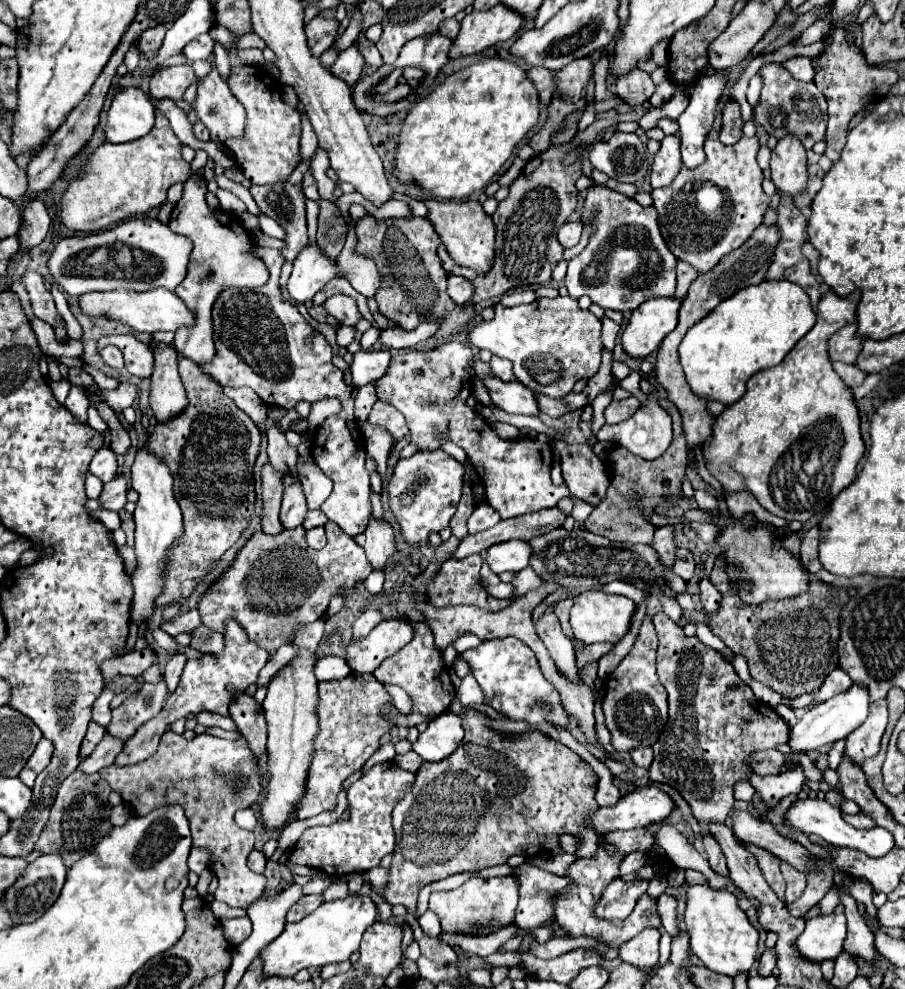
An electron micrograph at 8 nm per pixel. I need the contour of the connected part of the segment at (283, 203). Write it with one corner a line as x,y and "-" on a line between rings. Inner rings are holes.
276,182
266,186
250,186
250,194
256,200
260,212
274,218
286,230
286,246
280,250
286,262
294,262
304,246
308,246
304,194
300,186
288,182

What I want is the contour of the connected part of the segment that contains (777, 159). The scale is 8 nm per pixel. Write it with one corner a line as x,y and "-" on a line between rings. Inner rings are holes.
786,136
782,140
778,140
778,146
772,150
772,160
770,160
770,170
772,170
772,182
778,188
780,194
784,196
798,196
804,194
808,190
808,170
806,170
806,150
800,144
800,140
796,140
794,136

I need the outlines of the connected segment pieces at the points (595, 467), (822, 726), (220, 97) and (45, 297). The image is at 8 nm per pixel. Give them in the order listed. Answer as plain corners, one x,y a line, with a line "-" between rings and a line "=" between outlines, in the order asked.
556,440
552,448
562,458
562,476
572,496
596,506
610,484
604,462
586,444
566,444
=
854,684
852,688
848,688
848,692
834,696
832,700
826,700
822,704
816,704
812,710
808,710
798,724
792,728
790,732
790,746
794,752
812,752
822,748
824,744
834,744
842,738
846,738
852,730
856,730
868,716
868,704
870,704
870,696
868,696
868,688
864,688
862,684
=
216,66
198,82
194,110
200,122
208,128
210,140
220,146
224,146
226,140
240,138
244,134
246,112
232,96
228,84
220,78
=
28,270
22,278
28,294
30,294
30,302
32,302
32,308
34,308
34,316
36,318
42,318
44,322
52,324
52,328
56,330
56,340
58,342
70,342
70,336
66,332
66,322
64,318
58,314
56,306
54,306
54,298
50,294
50,290
44,286
42,282
42,276
38,272
32,272

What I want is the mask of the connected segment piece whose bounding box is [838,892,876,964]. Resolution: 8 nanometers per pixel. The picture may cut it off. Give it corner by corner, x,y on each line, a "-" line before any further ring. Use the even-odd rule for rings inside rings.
840,892
840,904
846,906
846,918
848,918
848,936
844,942
844,950
852,952
856,958
864,958
868,962
876,962
876,946
874,946
874,934
866,926
864,918
858,912
856,900
848,892

